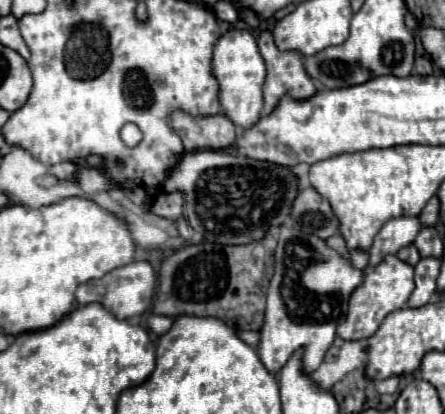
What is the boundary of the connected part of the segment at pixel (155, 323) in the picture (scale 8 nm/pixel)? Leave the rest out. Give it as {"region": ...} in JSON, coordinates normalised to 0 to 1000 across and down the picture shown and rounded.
{"region":[[[339,761],[339,766],[335,766],[335,775],[330,775],[330,785],[335,785],[335,795],[339,795],[344,804],[366,809],[366,804],[375,804],[375,800],[384,795],[389,771],[366,766],[366,761]]]}

